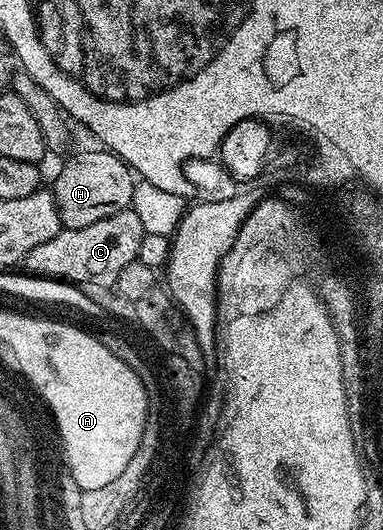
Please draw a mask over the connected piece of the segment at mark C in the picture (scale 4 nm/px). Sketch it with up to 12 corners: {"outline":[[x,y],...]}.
{"outline":[[133,209],[60,228],[23,256],[37,277],[110,290],[137,260]]}

